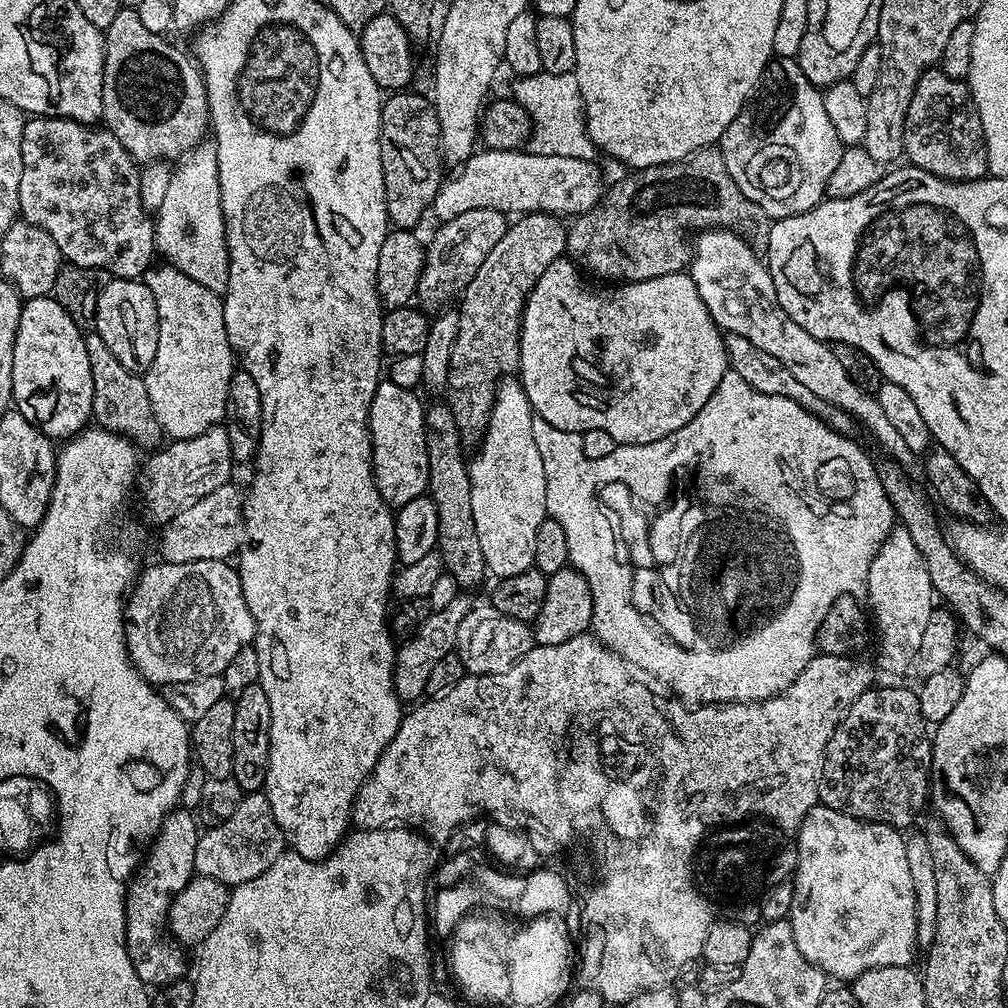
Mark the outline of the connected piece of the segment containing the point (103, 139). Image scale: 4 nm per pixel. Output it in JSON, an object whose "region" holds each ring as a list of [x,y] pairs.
{"region":[[[32,116],[22,130],[22,182],[18,182],[20,216],[46,230],[58,242],[61,257],[69,264],[99,268],[109,277],[134,280],[154,263],[156,229],[153,217],[142,206],[138,192],[140,168],[107,127],[79,124],[61,116]]]}

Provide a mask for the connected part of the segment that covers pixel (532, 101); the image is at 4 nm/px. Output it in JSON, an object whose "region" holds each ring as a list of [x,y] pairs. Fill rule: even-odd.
{"region":[[[543,70],[531,76],[521,75],[513,86],[511,95],[526,110],[532,120],[532,134],[526,141],[529,152],[543,156],[565,156],[595,161],[598,156],[596,143],[584,126],[584,103],[578,90],[575,71],[566,74],[550,74]]]}

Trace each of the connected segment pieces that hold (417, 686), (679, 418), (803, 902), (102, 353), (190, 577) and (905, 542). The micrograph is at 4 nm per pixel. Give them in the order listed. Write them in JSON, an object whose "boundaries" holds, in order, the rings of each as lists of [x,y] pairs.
{"boundaries":[[[[458,595],[454,598],[454,602],[449,602],[443,610],[432,612],[426,618],[426,622],[422,622],[418,631],[407,637],[403,641],[404,644],[401,643],[397,647],[392,691],[400,697],[401,701],[419,701],[426,693],[426,682],[430,679],[430,670],[434,670],[434,665],[442,662],[442,658],[453,655],[458,638],[458,626],[462,626],[462,620],[474,607],[474,600],[468,596],[471,595]]],[[[561,258],[550,262],[550,266],[546,266],[546,270],[541,274],[540,281],[532,287],[532,293],[524,304],[524,317],[520,323],[518,379],[533,413],[539,419],[550,422],[550,426],[558,426],[558,430],[578,433],[586,430],[606,430],[606,434],[610,434],[610,438],[614,438],[617,445],[658,442],[658,438],[666,438],[674,434],[674,430],[682,430],[682,426],[686,426],[686,422],[690,422],[690,418],[694,418],[694,414],[698,414],[698,410],[706,406],[718,382],[722,382],[724,375],[730,371],[724,336],[706,310],[691,275],[675,272],[649,280],[633,280],[609,287],[612,288],[609,292],[595,292],[583,278],[585,279],[581,269],[571,259]]],[[[817,803],[806,814],[804,821],[800,823],[795,833],[794,847],[798,854],[798,862],[792,885],[794,886],[794,898],[788,920],[794,930],[794,940],[798,942],[798,950],[802,950],[802,958],[824,971],[825,977],[837,976],[840,980],[851,982],[866,970],[874,970],[882,966],[908,966],[913,962],[912,955],[918,951],[916,943],[916,899],[914,898],[914,878],[910,878],[910,865],[906,858],[905,837],[888,824],[874,824],[866,820],[855,820],[853,816],[842,814],[833,808],[827,808],[825,804]]],[[[95,330],[85,335],[86,355],[90,357],[90,378],[94,378],[94,398],[92,399],[92,420],[107,432],[116,432],[126,440],[131,440],[137,449],[156,450],[161,447],[165,434],[158,426],[158,418],[150,406],[150,394],[146,394],[143,375],[126,370],[106,342]]],[[[199,560],[198,562],[182,562],[181,564],[165,564],[157,562],[153,568],[148,568],[139,573],[138,579],[130,589],[124,605],[124,641],[128,647],[128,657],[132,659],[132,664],[154,686],[167,686],[178,682],[194,682],[207,676],[219,676],[230,666],[230,661],[238,650],[249,647],[256,638],[256,623],[250,614],[250,606],[246,606],[246,598],[242,594],[242,582],[239,571],[235,567],[231,568],[228,560]]],[[[902,526],[893,527],[888,537],[881,544],[879,552],[868,567],[868,583],[866,597],[872,603],[870,616],[874,621],[874,632],[880,635],[880,664],[888,672],[904,672],[912,664],[912,659],[919,657],[922,646],[922,634],[925,633],[926,622],[929,621],[934,609],[934,589],[930,582],[930,574],[926,570],[926,562],[914,546],[914,538]]]]}

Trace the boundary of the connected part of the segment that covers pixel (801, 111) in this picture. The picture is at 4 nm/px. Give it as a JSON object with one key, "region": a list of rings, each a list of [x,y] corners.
{"region":[[[792,58],[768,61],[768,67],[756,85],[754,103],[745,104],[738,118],[726,126],[718,147],[722,158],[726,158],[730,178],[738,182],[738,190],[742,190],[744,197],[759,211],[761,208],[766,215],[772,216],[773,221],[809,212],[825,199],[830,174],[834,174],[834,166],[838,166],[842,151],[834,122],[830,122],[830,114],[826,114],[821,89],[812,84],[806,74],[802,74],[799,63]]]}

